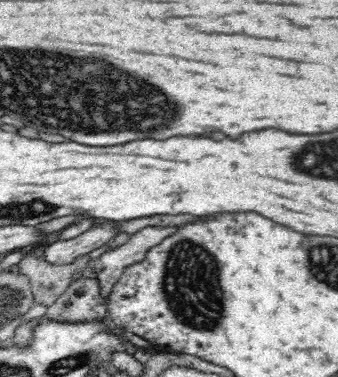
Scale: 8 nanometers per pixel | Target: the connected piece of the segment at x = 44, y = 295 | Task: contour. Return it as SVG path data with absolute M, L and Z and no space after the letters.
M88 255L79 256L72 265L47 265L34 256L29 256L25 264L31 286L34 304L52 306L69 285L70 276L75 270L84 270L88 263Z

